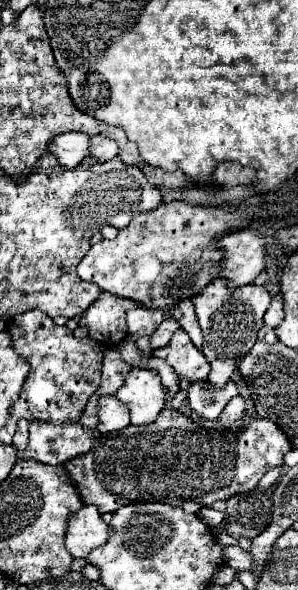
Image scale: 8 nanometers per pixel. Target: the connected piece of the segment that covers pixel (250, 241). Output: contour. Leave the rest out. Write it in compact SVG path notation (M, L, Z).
M255 231L225 233L217 247L223 251L219 261L219 277L227 279L229 287L241 287L255 281L259 271L265 269L265 239Z

